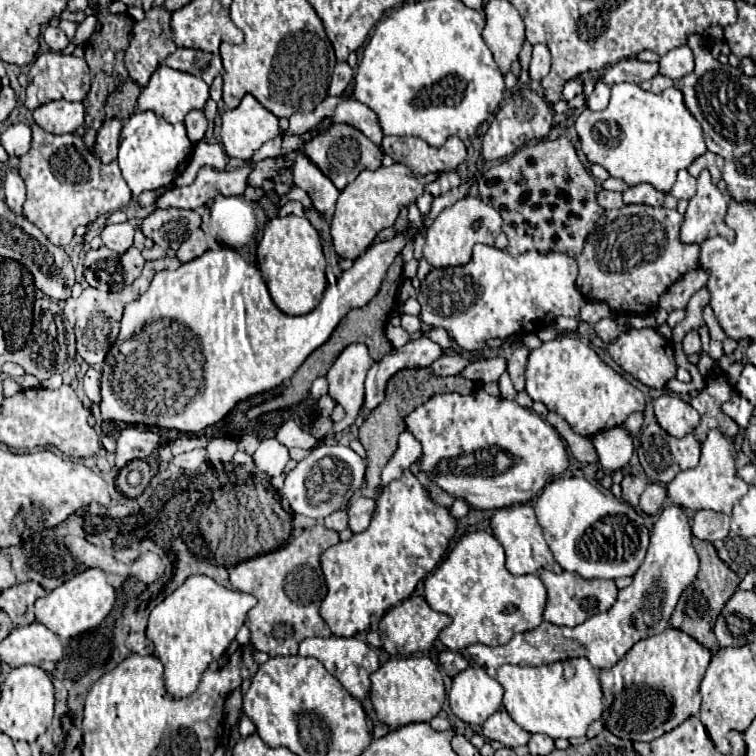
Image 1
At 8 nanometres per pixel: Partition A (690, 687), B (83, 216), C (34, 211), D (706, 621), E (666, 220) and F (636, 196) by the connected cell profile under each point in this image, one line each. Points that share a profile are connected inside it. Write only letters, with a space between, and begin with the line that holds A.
A
B C
D
E
F

